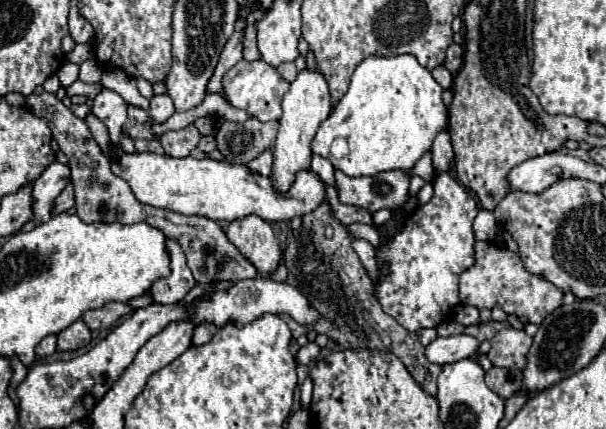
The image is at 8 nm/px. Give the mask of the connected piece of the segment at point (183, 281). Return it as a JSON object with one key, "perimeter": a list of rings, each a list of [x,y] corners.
{"perimeter":[[[166,241],[168,249],[170,249],[170,277],[164,277],[164,279],[158,279],[152,289],[150,289],[150,295],[154,297],[156,303],[162,303],[162,305],[170,305],[170,303],[178,303],[184,299],[184,295],[196,285],[188,265],[186,265],[186,257],[182,253],[182,247],[176,243],[176,241]]]}

